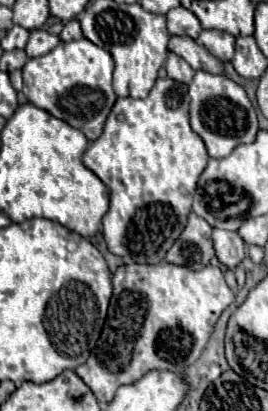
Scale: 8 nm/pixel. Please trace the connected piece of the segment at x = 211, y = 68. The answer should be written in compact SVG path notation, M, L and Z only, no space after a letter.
M170 37L168 47L170 47L170 51L174 51L182 59L186 59L192 69L202 69L202 71L208 71L214 75L224 75L224 63L218 61L214 55L206 53L206 49L202 49L202 45L198 45L194 39Z

